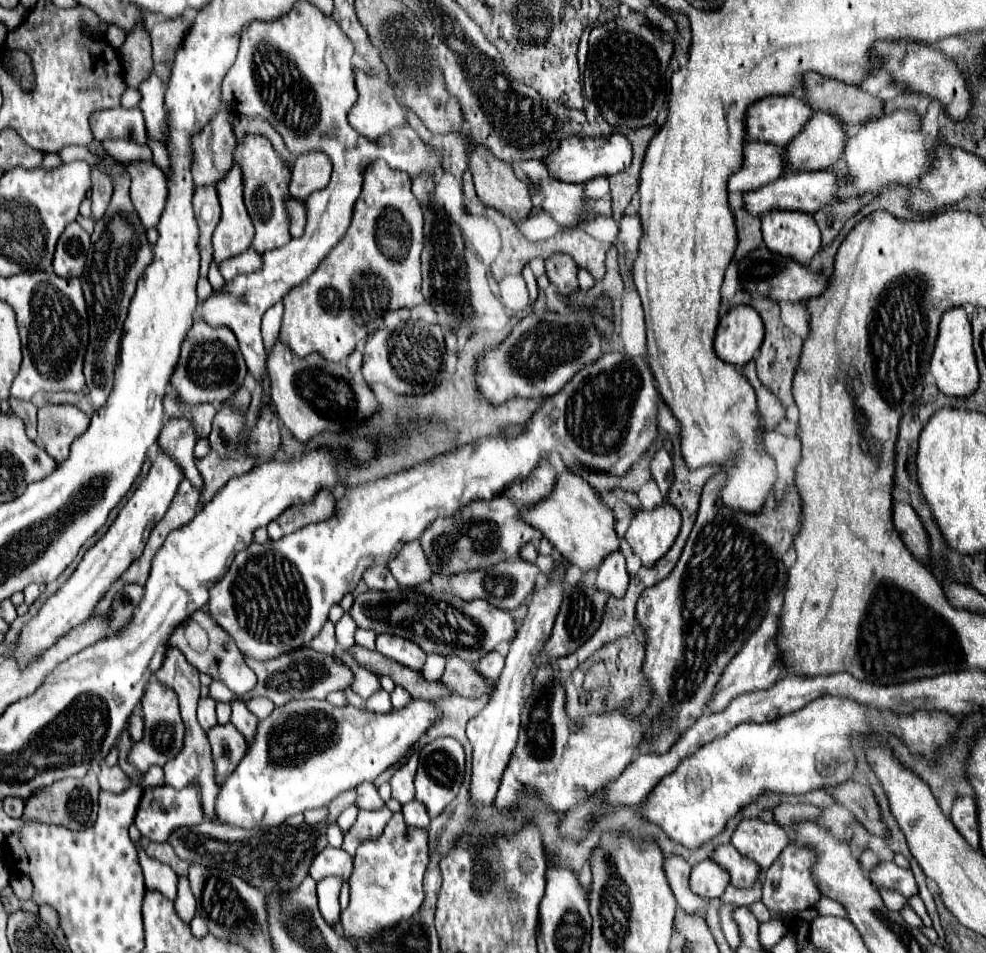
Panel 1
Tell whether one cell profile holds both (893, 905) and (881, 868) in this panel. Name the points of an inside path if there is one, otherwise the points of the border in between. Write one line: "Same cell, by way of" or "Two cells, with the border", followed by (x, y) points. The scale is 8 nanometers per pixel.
Two cells, with the border (880, 891), (899, 892), (901, 896), (904, 896), (906, 897), (906, 899), (909, 900)

